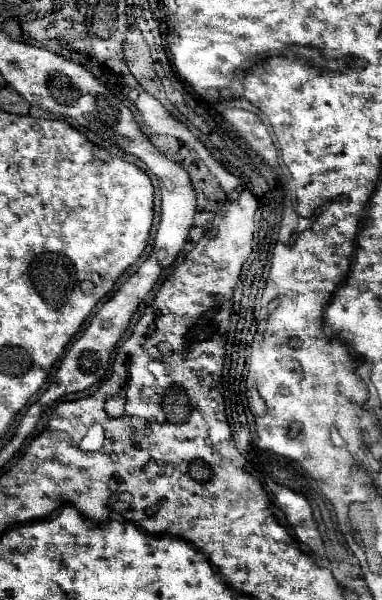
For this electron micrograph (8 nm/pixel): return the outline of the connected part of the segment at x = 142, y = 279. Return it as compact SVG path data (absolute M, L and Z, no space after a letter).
M150 254L150 258L144 260L144 264L116 290L116 294L104 302L104 306L94 314L94 318L90 320L88 328L82 332L82 336L78 336L74 340L74 344L70 346L70 350L66 352L66 356L62 358L58 370L56 370L56 380L48 386L48 390L38 398L36 404L30 406L30 410L34 412L42 412L46 406L52 406L56 400L60 400L62 396L70 394L70 392L80 392L90 388L92 384L100 382L108 370L108 362L110 362L110 354L116 346L116 342L122 338L122 334L126 332L130 318L134 316L134 312L138 310L138 304L142 302L142 298L152 290L152 286L156 284L158 276L162 272L162 266L156 258L156 254Z

